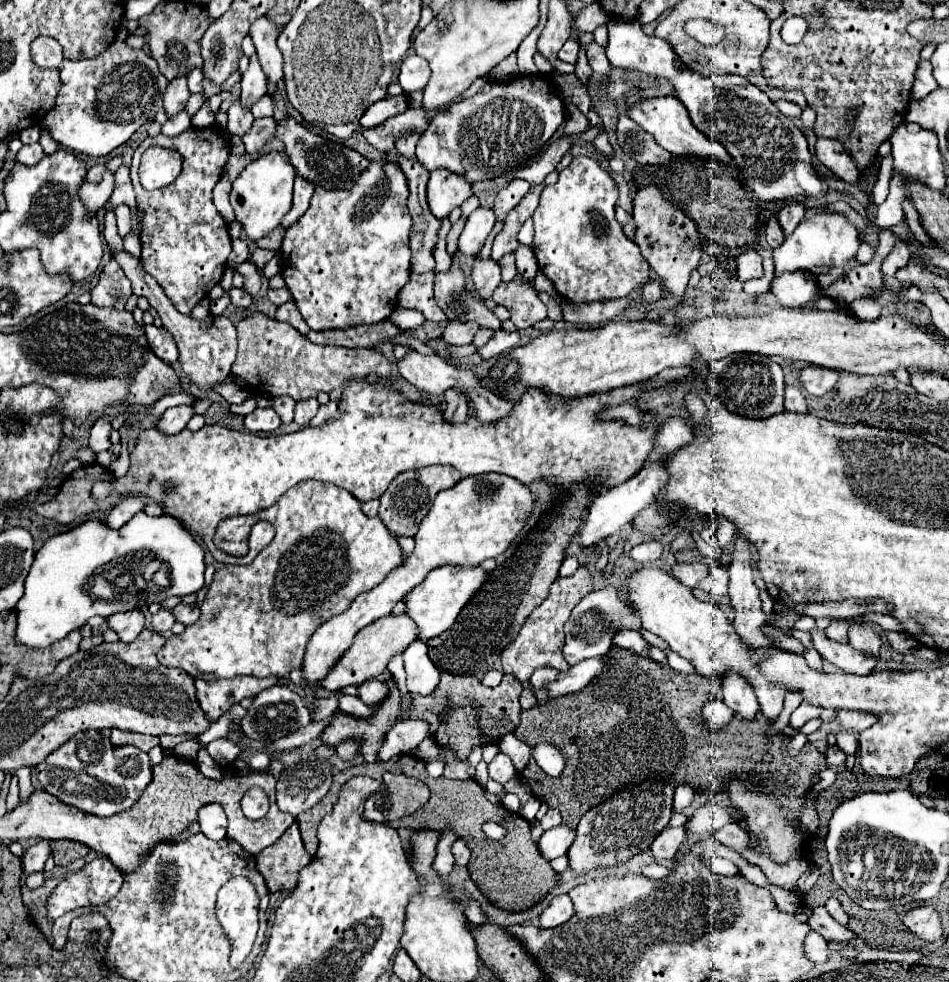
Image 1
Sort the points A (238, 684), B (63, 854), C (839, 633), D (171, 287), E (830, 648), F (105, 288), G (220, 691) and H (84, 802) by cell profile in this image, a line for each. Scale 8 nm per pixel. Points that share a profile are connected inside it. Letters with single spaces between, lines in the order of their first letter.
A G
B
C
D
E
F
H

